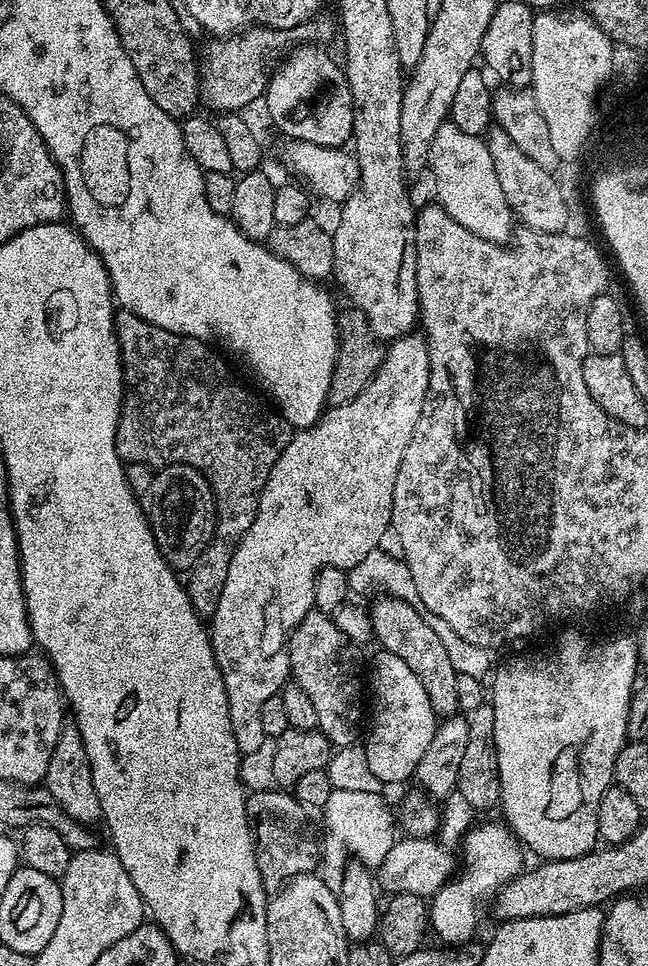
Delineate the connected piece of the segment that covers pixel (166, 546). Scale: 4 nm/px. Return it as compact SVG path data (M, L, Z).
M170 464L166 468L159 469L152 477L150 490L142 493L142 507L158 550L170 567L177 570L191 568L194 561L212 543L212 533L216 531L216 497L212 494L208 479L197 468L192 468L189 464Z

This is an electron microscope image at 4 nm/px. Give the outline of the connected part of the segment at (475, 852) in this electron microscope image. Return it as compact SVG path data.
M503 822L477 823L465 834L462 841L463 848L462 868L464 864L464 870L461 874L459 871L459 874L453 875L447 884L436 891L427 909L431 935L436 935L441 940L440 944L444 946L461 946L471 941L476 936L480 915L486 912L486 905L492 897L526 868L525 849L512 833L512 829Z

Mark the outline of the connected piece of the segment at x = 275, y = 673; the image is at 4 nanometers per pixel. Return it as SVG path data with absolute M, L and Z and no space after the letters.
M405 334L387 345L384 361L380 369L372 375L372 381L361 390L350 402L329 407L320 420L312 428L297 431L292 440L282 450L278 462L274 462L274 470L270 470L270 478L266 478L266 486L258 502L256 521L246 530L240 539L240 545L234 550L234 558L230 558L230 574L226 574L226 586L222 586L222 598L218 598L218 606L210 617L210 635L214 658L218 662L218 670L222 674L222 682L226 686L226 702L230 706L230 726L234 730L234 742L238 742L241 753L255 750L262 746L265 734L262 730L262 705L266 698L277 695L284 685L289 683L288 637L293 628L299 626L308 612L316 608L315 582L316 576L324 567L353 568L366 558L366 554L377 551L381 547L380 539L389 535L392 523L392 503L394 502L394 482L398 478L398 466L402 466L402 454L406 454L406 446L410 446L410 438L414 438L414 426L418 426L418 418L422 414L424 395L428 392L430 382L430 354L428 342L420 334Z

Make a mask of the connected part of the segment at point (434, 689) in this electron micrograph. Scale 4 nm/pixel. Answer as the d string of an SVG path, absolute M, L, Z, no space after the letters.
M393 596L383 597L374 606L369 607L371 624L373 624L373 637L379 647L390 654L398 654L414 674L418 674L418 682L422 682L427 696L430 698L430 706L438 718L452 717L461 711L460 709L460 683L461 677L457 675L450 657L442 646L441 639L427 624L426 616L414 610L404 600Z

